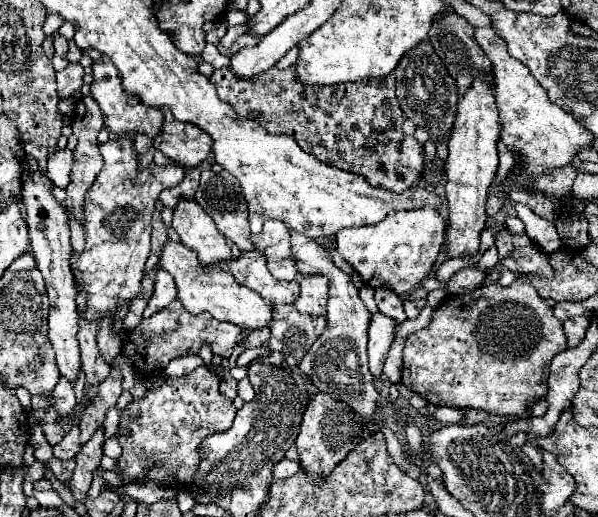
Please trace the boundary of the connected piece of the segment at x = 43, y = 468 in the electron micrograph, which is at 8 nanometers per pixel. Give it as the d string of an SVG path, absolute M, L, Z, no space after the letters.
M35 462L35 464L31 464L31 470L27 472L27 476L25 476L25 482L23 484L25 496L33 496L34 483L39 482L39 480L45 476L45 472L47 472L47 470L49 470L49 462Z

